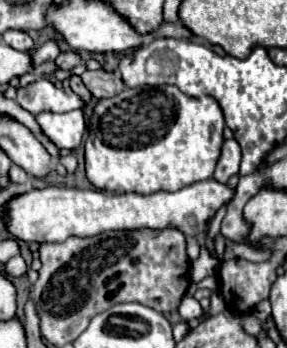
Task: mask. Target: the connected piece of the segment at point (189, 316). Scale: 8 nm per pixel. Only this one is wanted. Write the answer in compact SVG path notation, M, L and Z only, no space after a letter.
M185 296L179 304L179 314L183 320L193 320L193 318L209 318L211 312L203 310L201 304L193 296Z

